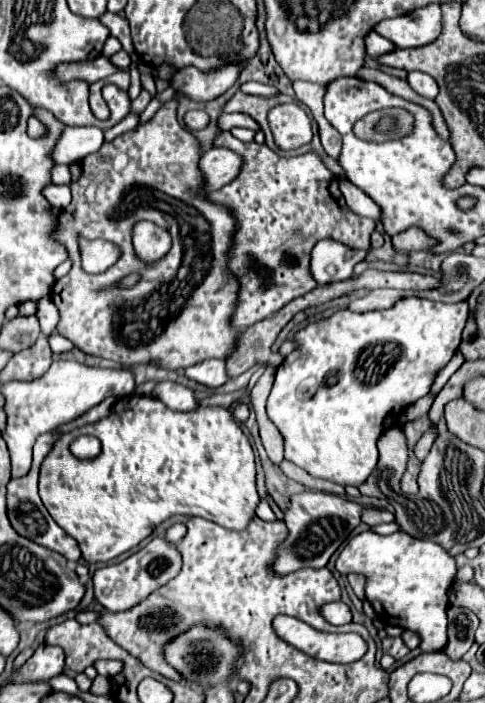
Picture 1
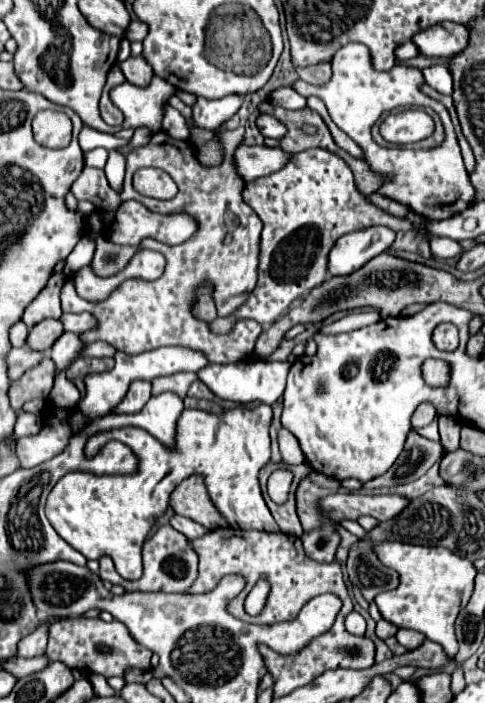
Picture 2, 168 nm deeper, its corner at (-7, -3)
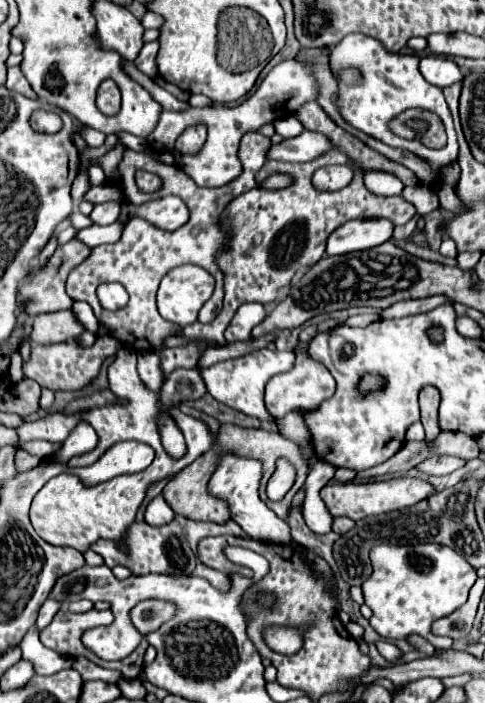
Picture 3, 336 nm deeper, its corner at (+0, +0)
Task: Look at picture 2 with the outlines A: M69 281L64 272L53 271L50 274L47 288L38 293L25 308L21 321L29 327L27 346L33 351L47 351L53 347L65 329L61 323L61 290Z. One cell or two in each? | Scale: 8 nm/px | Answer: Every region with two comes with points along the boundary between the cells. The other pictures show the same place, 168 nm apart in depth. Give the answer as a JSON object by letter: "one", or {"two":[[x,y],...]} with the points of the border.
{"A":{"two":[[59,320],[57,318],[46,318],[29,328]]}}

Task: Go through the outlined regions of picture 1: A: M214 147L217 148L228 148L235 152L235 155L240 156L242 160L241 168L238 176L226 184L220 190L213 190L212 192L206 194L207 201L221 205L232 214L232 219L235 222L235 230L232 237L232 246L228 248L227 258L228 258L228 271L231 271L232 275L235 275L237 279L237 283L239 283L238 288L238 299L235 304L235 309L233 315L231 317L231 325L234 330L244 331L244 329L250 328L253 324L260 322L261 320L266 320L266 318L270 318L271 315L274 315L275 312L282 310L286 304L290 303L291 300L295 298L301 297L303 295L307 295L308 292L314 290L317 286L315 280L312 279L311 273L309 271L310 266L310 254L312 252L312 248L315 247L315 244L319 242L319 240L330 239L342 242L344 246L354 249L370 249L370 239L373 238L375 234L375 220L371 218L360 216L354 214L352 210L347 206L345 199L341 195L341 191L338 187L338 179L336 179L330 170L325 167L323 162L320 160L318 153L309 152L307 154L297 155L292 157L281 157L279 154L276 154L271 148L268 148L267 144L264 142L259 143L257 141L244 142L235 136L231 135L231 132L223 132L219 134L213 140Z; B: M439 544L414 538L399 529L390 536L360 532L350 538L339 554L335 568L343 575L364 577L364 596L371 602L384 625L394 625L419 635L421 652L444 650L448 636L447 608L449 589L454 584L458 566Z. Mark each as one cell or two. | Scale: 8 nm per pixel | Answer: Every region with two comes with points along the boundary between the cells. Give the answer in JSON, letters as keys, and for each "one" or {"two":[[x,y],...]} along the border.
{"A":"one","B":"one"}

